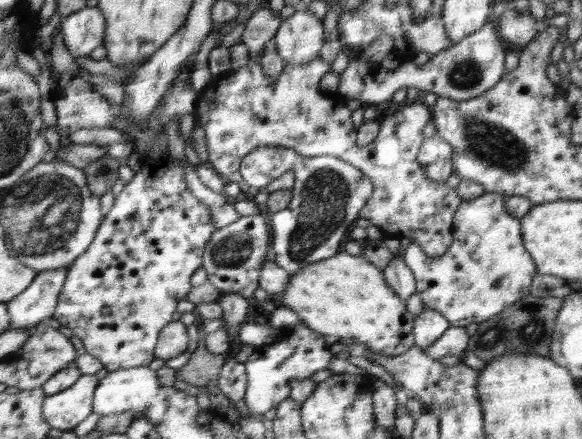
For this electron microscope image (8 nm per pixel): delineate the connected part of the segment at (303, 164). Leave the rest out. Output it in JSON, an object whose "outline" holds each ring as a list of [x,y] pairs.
{"outline":[[[281,146],[258,147],[241,162],[242,179],[254,188],[265,188],[286,172],[293,172],[295,182],[287,207],[271,217],[271,235],[274,235],[271,247],[276,255],[274,262],[292,274],[339,254],[339,241],[343,241],[347,227],[360,217],[374,185],[357,167],[338,157],[308,158]]]}

